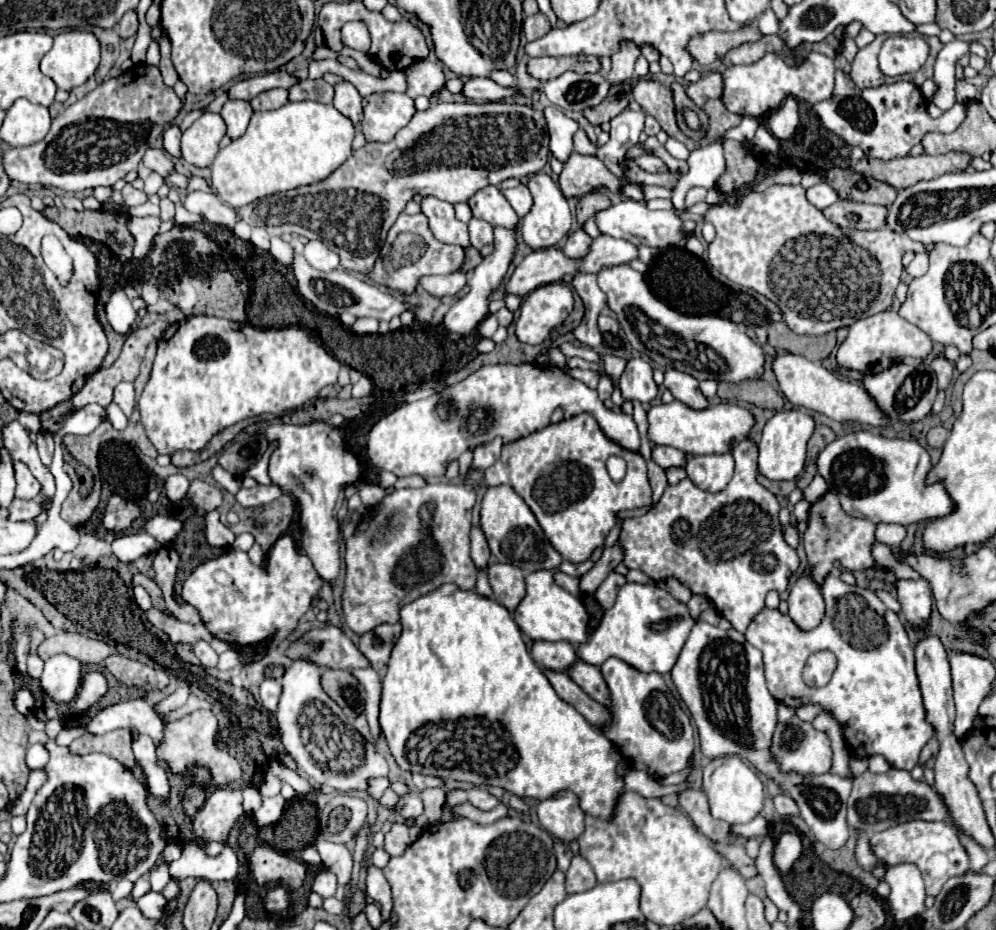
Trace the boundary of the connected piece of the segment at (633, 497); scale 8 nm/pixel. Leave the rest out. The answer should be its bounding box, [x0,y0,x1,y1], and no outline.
[486,412,652,564]

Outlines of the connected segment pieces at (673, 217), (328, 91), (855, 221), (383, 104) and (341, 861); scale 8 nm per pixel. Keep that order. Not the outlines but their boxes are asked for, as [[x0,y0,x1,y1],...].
[[596,200,690,248],[288,80,334,104],[822,200,888,230],[362,92,414,142],[314,840,352,886]]

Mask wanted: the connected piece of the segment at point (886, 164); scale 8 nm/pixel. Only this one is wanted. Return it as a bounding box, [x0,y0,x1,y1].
[854,152,972,190]

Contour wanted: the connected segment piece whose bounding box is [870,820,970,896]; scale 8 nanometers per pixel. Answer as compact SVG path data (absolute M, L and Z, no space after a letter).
M910 820L900 826L888 828L884 832L876 832L872 838L872 850L880 858L882 864L900 864L900 862L914 862L926 886L926 896L936 896L944 882L952 876L962 876L970 870L968 854L962 848L956 830L944 822L924 822L924 820Z

